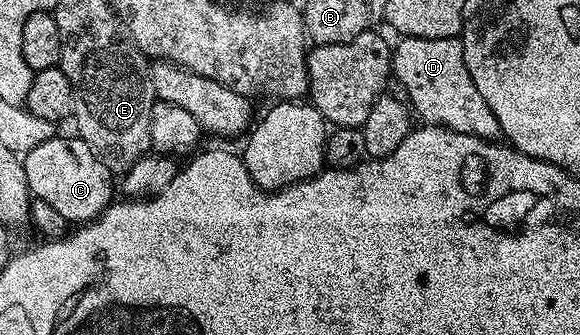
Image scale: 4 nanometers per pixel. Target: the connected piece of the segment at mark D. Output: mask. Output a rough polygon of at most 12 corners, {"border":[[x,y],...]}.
{"border":[[401,37],[391,71],[422,124],[502,138],[460,38]]}

